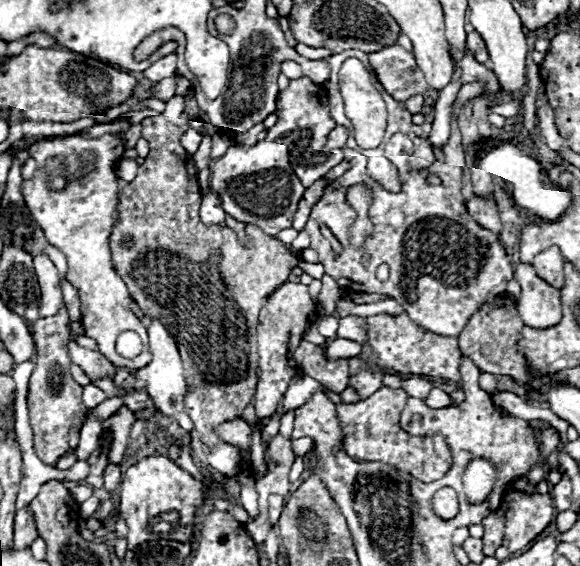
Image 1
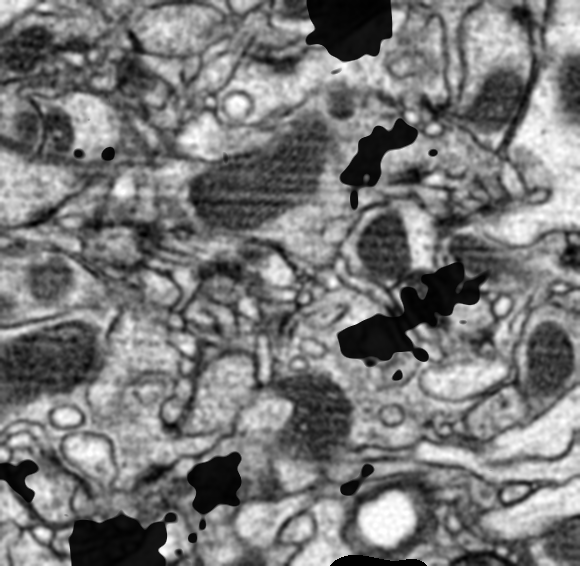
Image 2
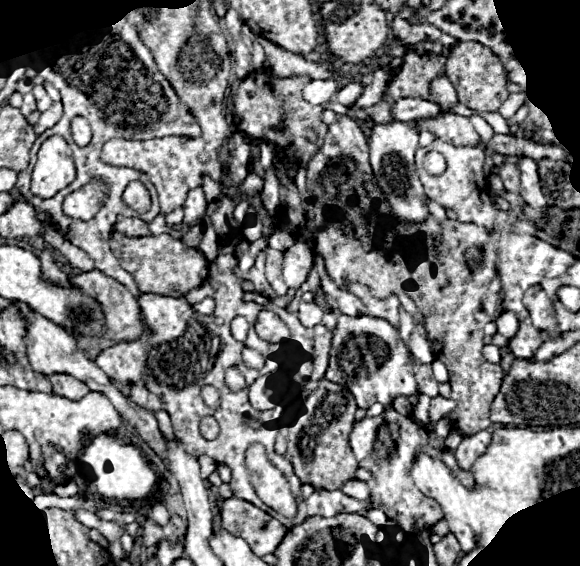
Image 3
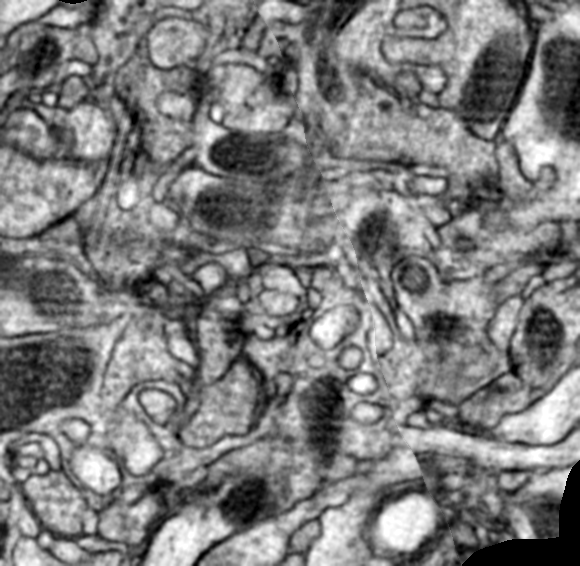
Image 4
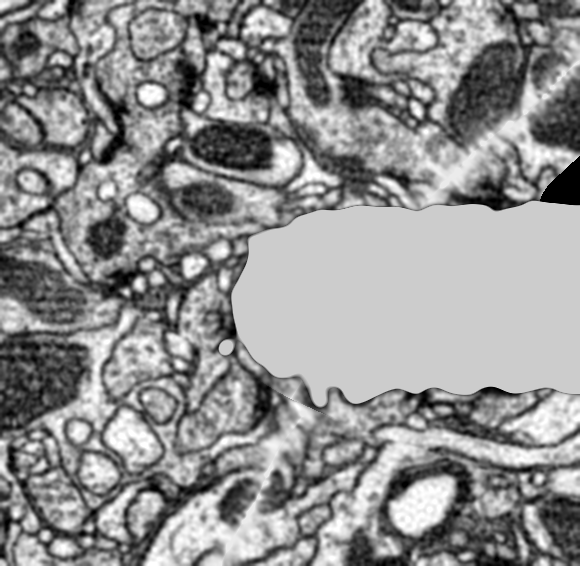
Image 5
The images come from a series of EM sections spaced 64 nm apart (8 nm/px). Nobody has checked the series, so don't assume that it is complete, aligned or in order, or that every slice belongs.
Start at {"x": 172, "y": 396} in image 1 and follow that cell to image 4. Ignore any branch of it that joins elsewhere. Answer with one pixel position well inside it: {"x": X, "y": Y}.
{"x": 219, "y": 150}

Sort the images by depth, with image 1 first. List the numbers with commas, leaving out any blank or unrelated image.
1, 2, 3, 4, 5

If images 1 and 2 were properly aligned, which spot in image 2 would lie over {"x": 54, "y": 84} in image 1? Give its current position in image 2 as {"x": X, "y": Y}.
{"x": 497, "y": 69}

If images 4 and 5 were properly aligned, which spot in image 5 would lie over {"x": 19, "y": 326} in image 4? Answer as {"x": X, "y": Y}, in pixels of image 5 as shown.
{"x": 18, "y": 325}

